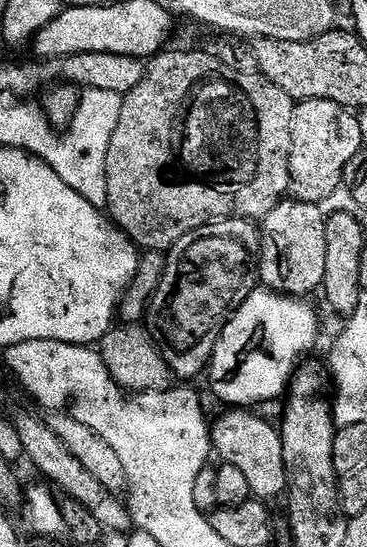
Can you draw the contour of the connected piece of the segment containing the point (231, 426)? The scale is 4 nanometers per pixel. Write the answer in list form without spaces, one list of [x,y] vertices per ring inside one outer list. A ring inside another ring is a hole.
[[[226,409],[218,420],[213,420],[210,429],[210,441],[219,460],[228,465],[236,465],[236,469],[244,472],[248,480],[250,494],[258,501],[271,501],[287,494],[288,480],[286,462],[284,461],[284,445],[282,433],[266,419],[254,415],[250,409]]]

